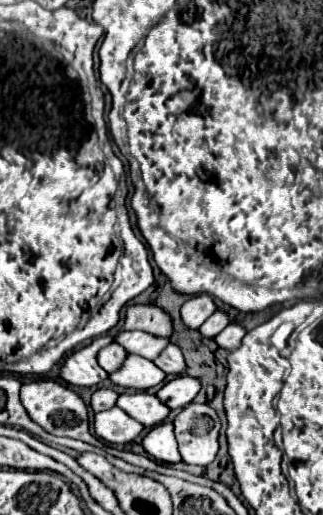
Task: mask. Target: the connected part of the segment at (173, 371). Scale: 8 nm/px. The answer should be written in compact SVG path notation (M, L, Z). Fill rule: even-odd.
M169 344L161 356L155 360L155 364L159 368L163 368L163 372L167 376L177 376L177 374L183 374L185 372L185 360L183 360L183 352L179 346L175 344Z

